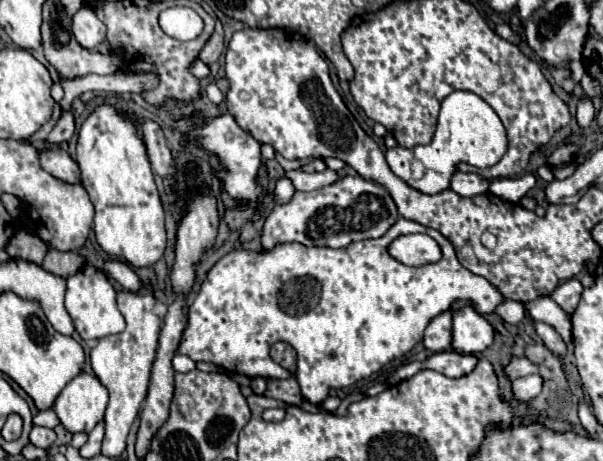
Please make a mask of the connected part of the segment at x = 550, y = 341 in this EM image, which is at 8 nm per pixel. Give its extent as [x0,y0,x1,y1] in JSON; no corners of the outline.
[534,322,566,356]

